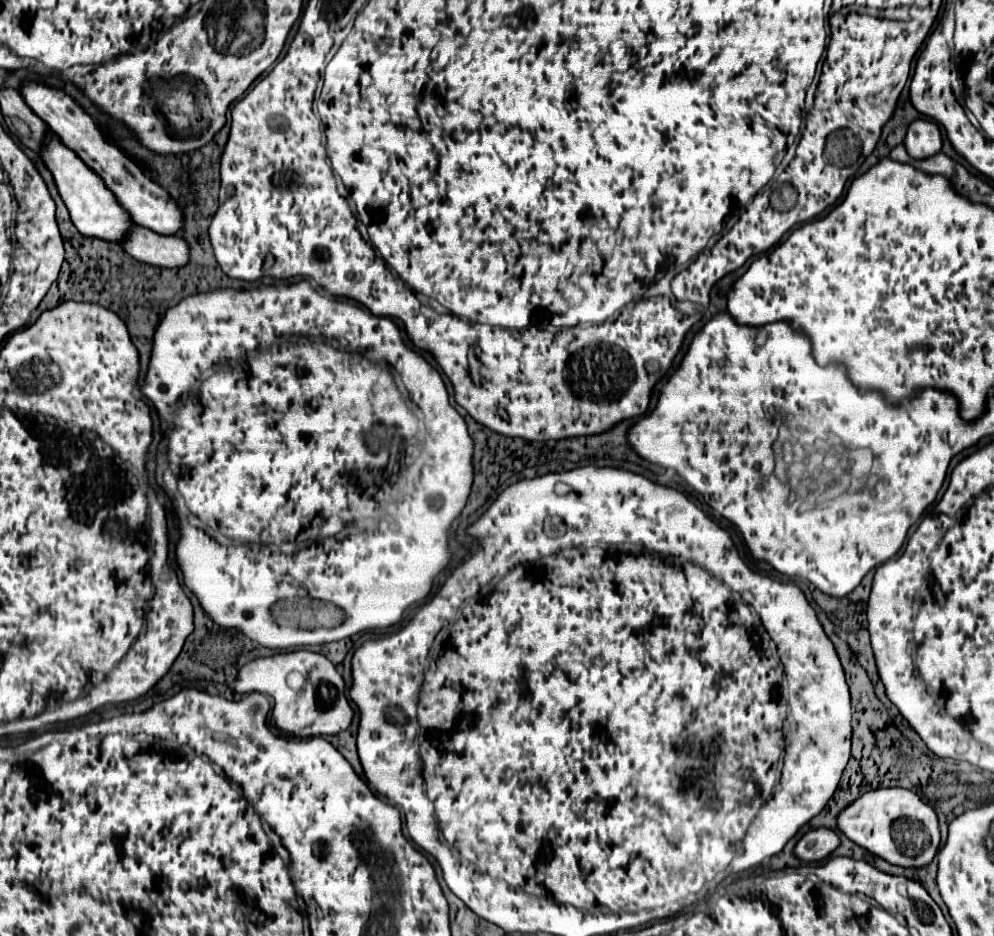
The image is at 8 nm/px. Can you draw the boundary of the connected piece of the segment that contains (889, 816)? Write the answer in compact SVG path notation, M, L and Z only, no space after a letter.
M877 788L865 792L839 812L837 830L871 854L907 868L929 864L941 844L935 810L905 788Z

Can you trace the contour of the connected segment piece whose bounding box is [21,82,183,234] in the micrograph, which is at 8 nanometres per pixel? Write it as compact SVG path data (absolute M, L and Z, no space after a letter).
M25 82L21 88L21 96L27 106L33 108L33 112L59 136L59 140L69 150L73 150L95 174L103 178L105 186L113 192L119 206L131 216L133 222L157 234L177 234L181 230L183 216L175 200L157 182L145 176L143 170L133 160L129 160L115 144L111 144L101 128L65 92L37 82Z

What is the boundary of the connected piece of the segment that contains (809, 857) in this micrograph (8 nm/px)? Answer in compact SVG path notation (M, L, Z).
M817 828L801 836L795 846L795 856L803 862L817 862L827 858L839 846L839 836L835 830Z

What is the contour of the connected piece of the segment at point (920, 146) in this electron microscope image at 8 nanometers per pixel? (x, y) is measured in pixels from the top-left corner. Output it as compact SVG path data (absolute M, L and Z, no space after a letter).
M915 120L909 126L909 132L907 132L903 144L911 158L915 158L915 160L931 158L933 154L937 154L941 150L941 144L943 144L941 130L931 120Z

